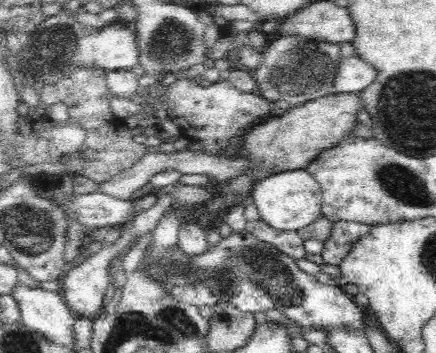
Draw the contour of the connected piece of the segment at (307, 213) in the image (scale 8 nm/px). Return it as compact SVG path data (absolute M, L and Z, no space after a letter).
M306 169L279 172L263 178L256 183L252 194L252 204L257 207L261 221L277 232L290 230L296 233L304 226L312 225L322 213L321 187Z

